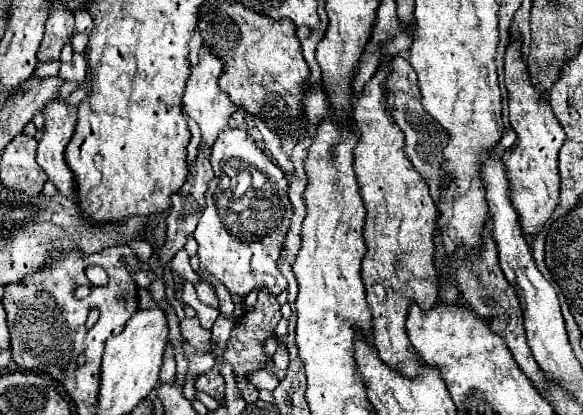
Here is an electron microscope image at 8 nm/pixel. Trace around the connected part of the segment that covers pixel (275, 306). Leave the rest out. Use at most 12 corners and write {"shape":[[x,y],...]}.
{"shape":[[265,289],[235,321],[223,359],[245,377],[261,369],[263,341],[281,319]]}

